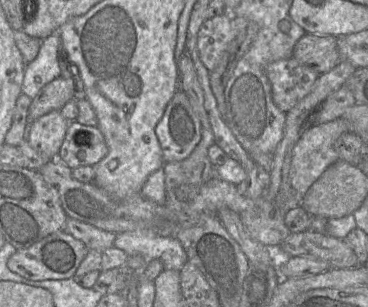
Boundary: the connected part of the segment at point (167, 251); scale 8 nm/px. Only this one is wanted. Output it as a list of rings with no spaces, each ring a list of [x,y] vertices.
[[[133,231],[116,234],[114,246],[128,256],[142,256],[146,263],[159,259],[164,270],[179,271],[188,261],[177,238],[158,236],[152,231]]]

